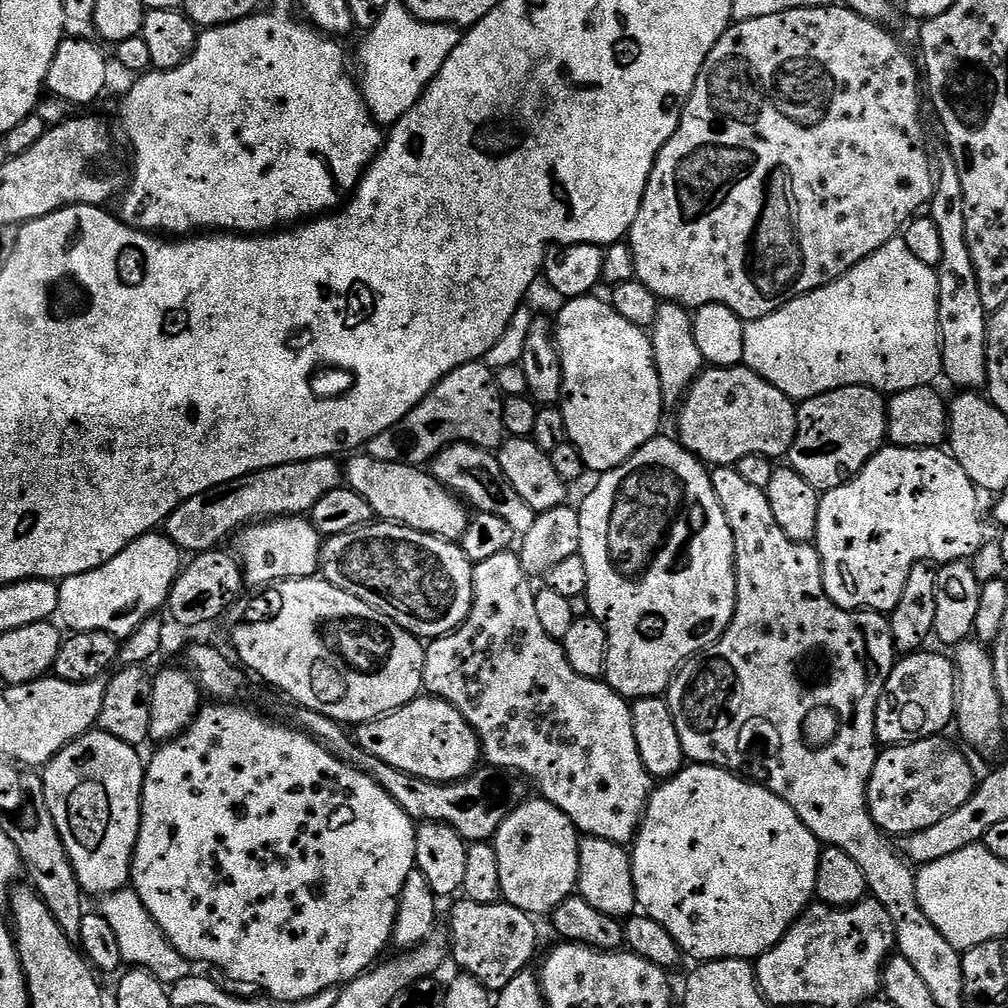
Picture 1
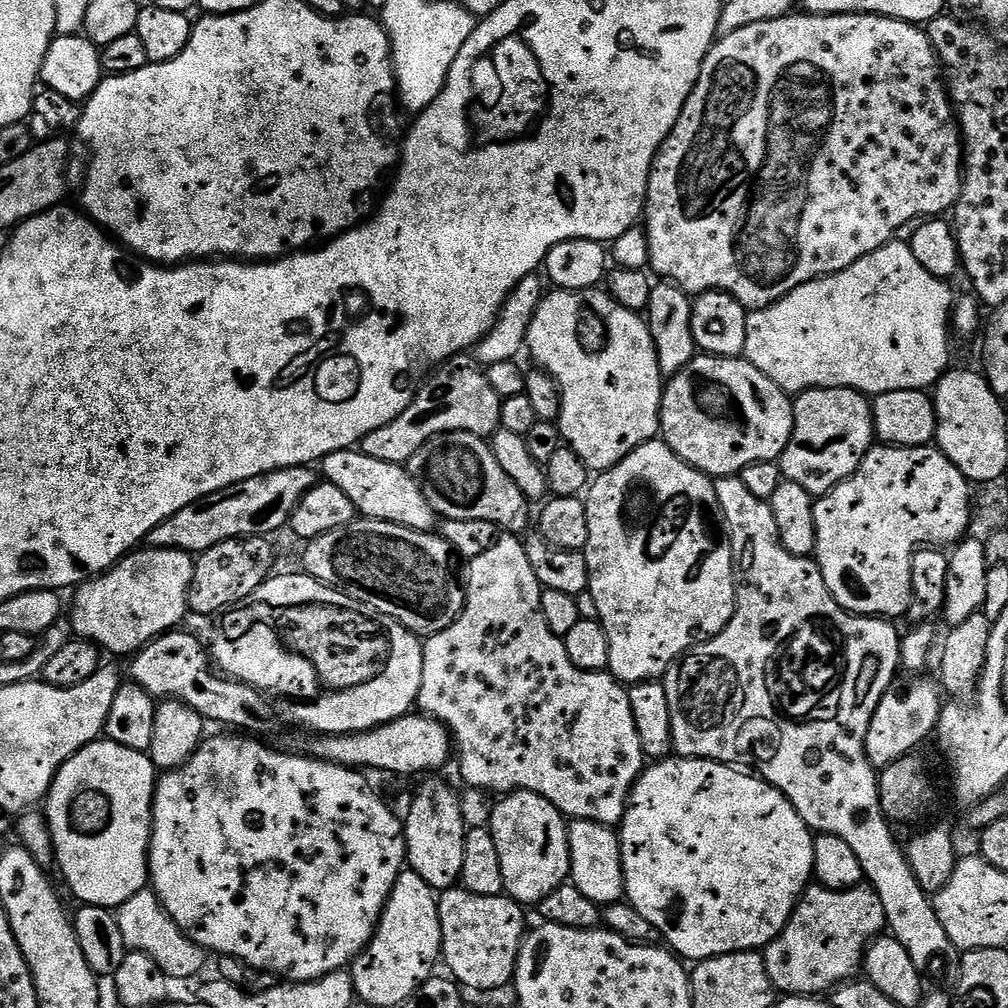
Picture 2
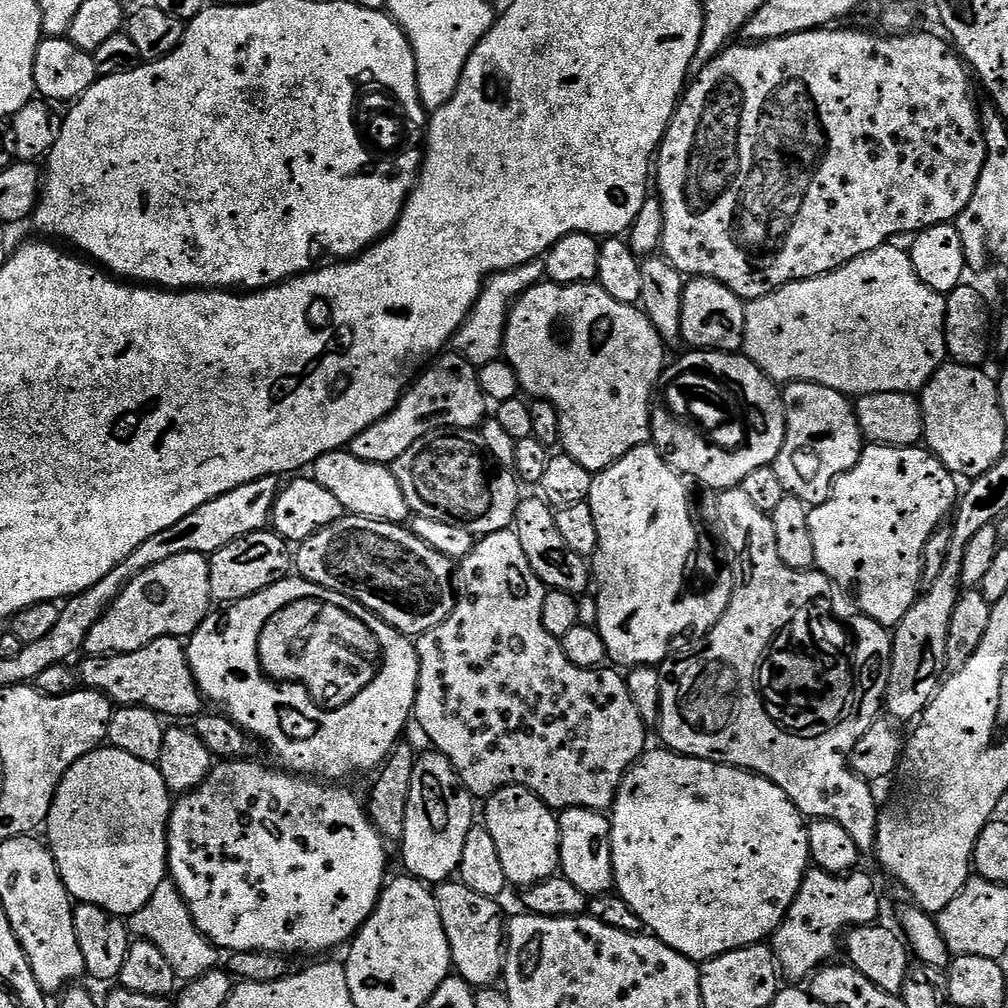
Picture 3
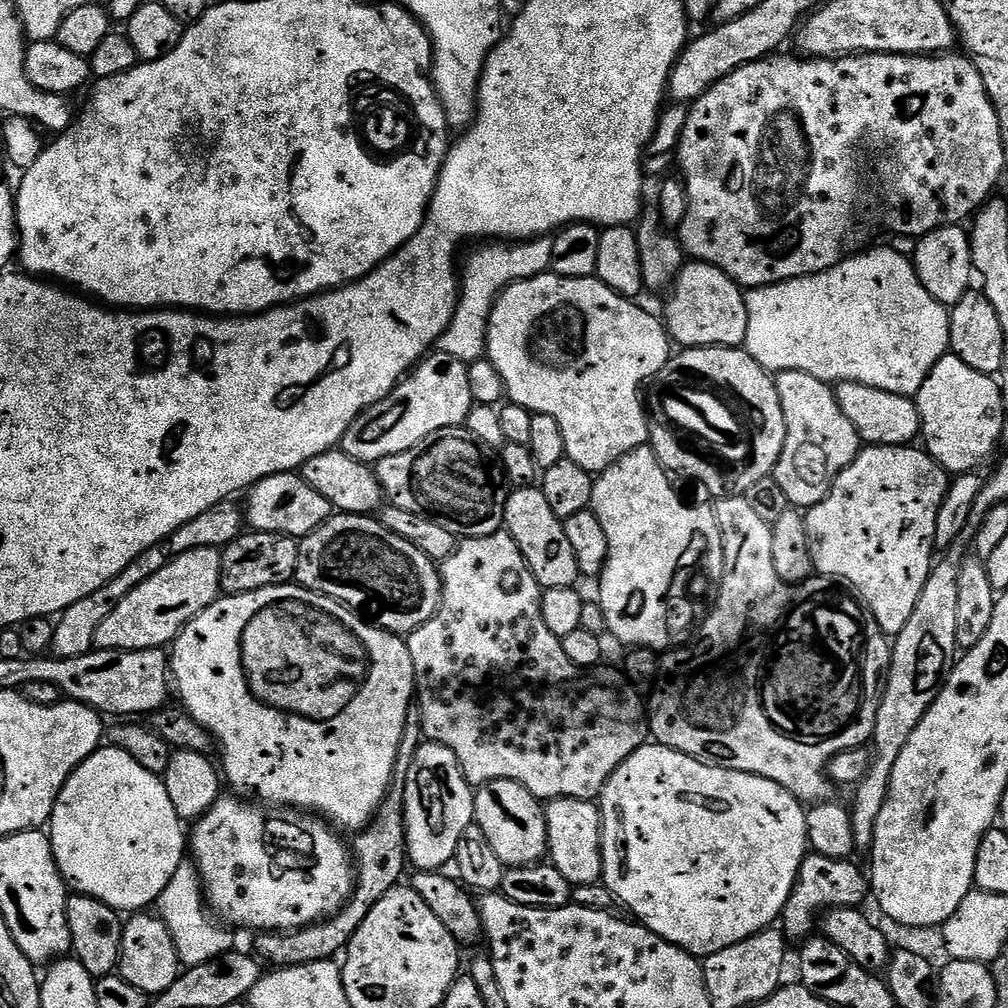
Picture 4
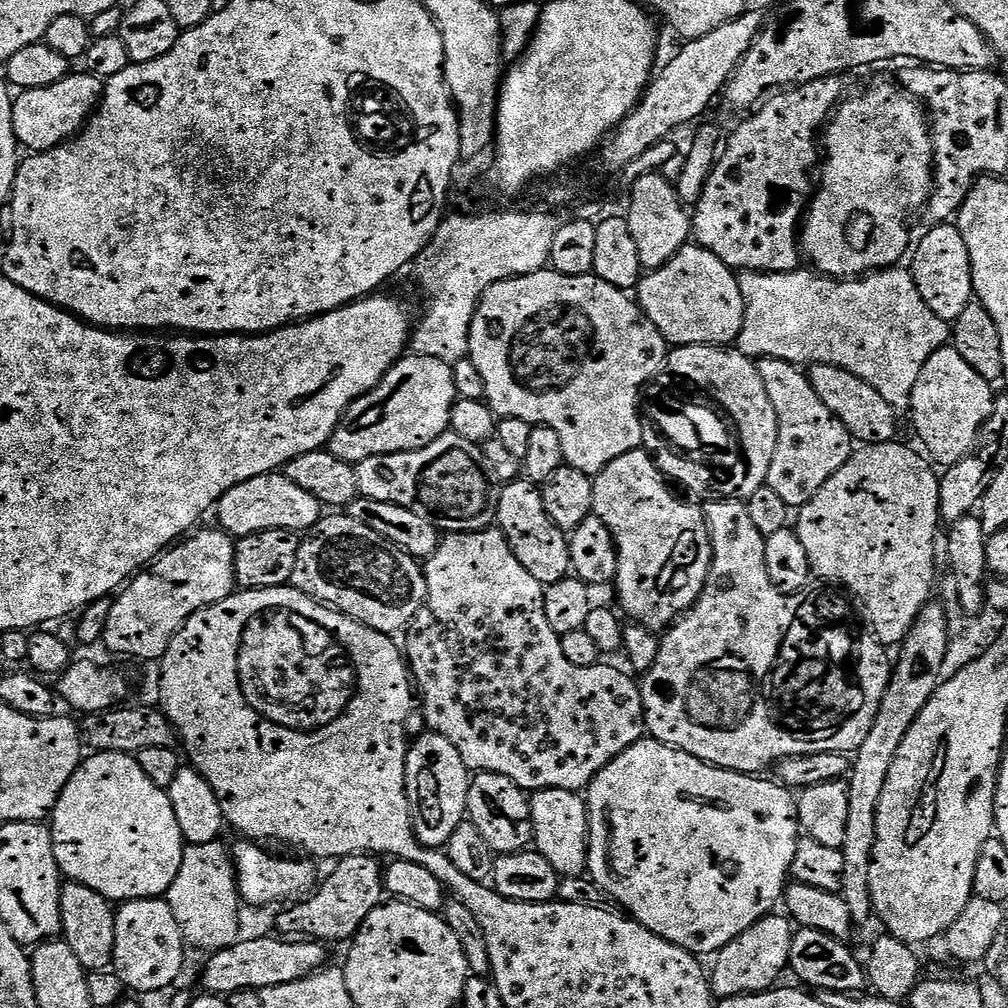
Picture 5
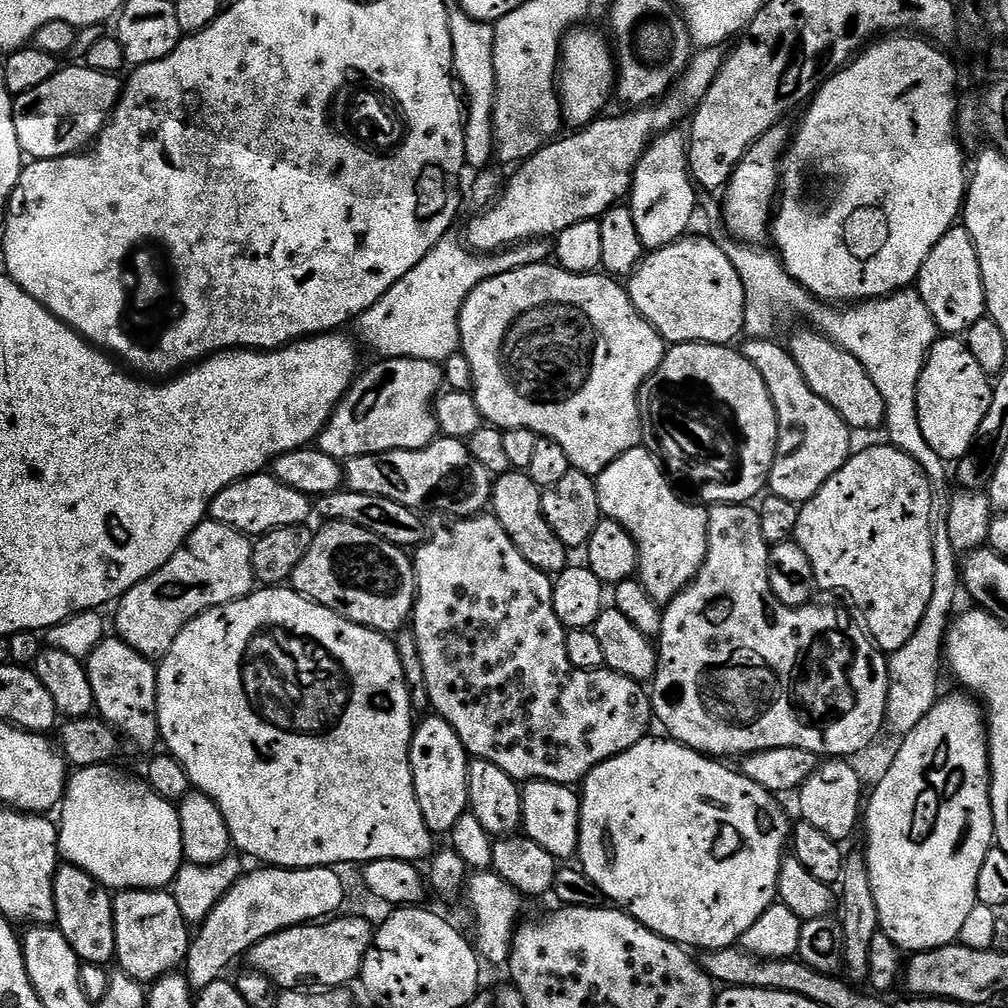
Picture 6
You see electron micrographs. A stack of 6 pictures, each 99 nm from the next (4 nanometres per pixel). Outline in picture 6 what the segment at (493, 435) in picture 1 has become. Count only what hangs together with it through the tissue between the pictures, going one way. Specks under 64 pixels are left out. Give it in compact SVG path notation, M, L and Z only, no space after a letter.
M381 359L380 364L359 373L336 405L318 437L320 451L338 461L394 450L427 448L437 439L434 401L444 384L443 367L435 360Z

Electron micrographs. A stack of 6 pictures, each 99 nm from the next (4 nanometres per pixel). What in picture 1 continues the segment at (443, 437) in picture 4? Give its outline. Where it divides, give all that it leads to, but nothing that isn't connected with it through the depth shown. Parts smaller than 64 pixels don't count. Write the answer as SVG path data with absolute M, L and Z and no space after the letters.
M452 444L432 457L430 471L442 487L464 501L469 509L504 519L510 525L510 530L517 534L528 532L530 526L534 526L538 514L530 506L526 506L526 502L522 502L521 496L514 491L514 486L510 486L506 474L502 474L499 459L489 449L473 444Z

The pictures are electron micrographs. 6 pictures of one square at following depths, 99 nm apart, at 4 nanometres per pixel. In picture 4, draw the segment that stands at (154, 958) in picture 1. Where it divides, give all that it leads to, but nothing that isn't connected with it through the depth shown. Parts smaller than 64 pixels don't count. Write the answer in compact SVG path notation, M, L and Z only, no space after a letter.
M195 863L181 864L174 878L166 882L166 890L162 890L154 908L166 930L170 930L170 938L178 950L178 958L185 969L202 966L222 954L233 951L231 936L233 933L214 919L204 899L204 883L200 881L200 872Z

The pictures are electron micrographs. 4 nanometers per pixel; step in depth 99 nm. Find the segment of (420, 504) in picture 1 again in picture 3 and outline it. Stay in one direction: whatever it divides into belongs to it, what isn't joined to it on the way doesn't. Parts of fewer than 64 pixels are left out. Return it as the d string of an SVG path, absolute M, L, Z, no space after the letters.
M351 450L327 452L312 463L310 476L318 482L318 486L323 486L334 494L334 498L338 498L338 502L342 502L347 515L399 525L409 519L406 494L402 494L402 486L398 486L398 478L387 464L366 462Z

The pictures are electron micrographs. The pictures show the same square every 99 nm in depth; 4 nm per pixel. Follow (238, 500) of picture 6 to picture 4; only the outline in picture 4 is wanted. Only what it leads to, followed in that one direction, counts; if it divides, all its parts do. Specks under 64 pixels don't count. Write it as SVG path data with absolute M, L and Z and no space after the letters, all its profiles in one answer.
M279 472L273 476L266 477L264 480L260 480L248 489L246 499L248 499L248 508L246 504L246 524L251 531L277 532L283 536L291 536L293 538L309 536L311 532L318 530L324 525L334 512L332 504L326 502L326 498L322 498L322 494L318 494L318 490L314 490L314 486L306 483L303 475L296 472Z

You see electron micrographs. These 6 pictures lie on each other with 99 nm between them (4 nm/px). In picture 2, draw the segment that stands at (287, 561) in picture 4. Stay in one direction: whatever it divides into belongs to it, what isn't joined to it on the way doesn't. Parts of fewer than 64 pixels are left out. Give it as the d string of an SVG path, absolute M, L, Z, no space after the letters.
M239 536L236 540L227 540L218 542L218 546L210 546L210 550L199 553L195 557L194 578L190 582L188 591L188 611L200 616L212 616L223 613L233 606L239 606L244 603L248 597L253 596L259 588L273 575L276 560L272 557L271 539L263 536Z

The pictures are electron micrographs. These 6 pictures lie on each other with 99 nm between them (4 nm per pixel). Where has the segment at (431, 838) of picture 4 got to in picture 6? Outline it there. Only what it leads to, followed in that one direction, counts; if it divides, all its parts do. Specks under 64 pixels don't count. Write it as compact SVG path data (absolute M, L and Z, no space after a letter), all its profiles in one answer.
M428 714L415 725L412 733L412 745L410 746L410 762L412 763L412 777L414 778L414 790L416 791L416 801L422 810L422 818L426 826L433 834L451 833L454 822L462 818L464 812L469 811L468 806L468 765L470 757L462 746L458 734L441 716Z

